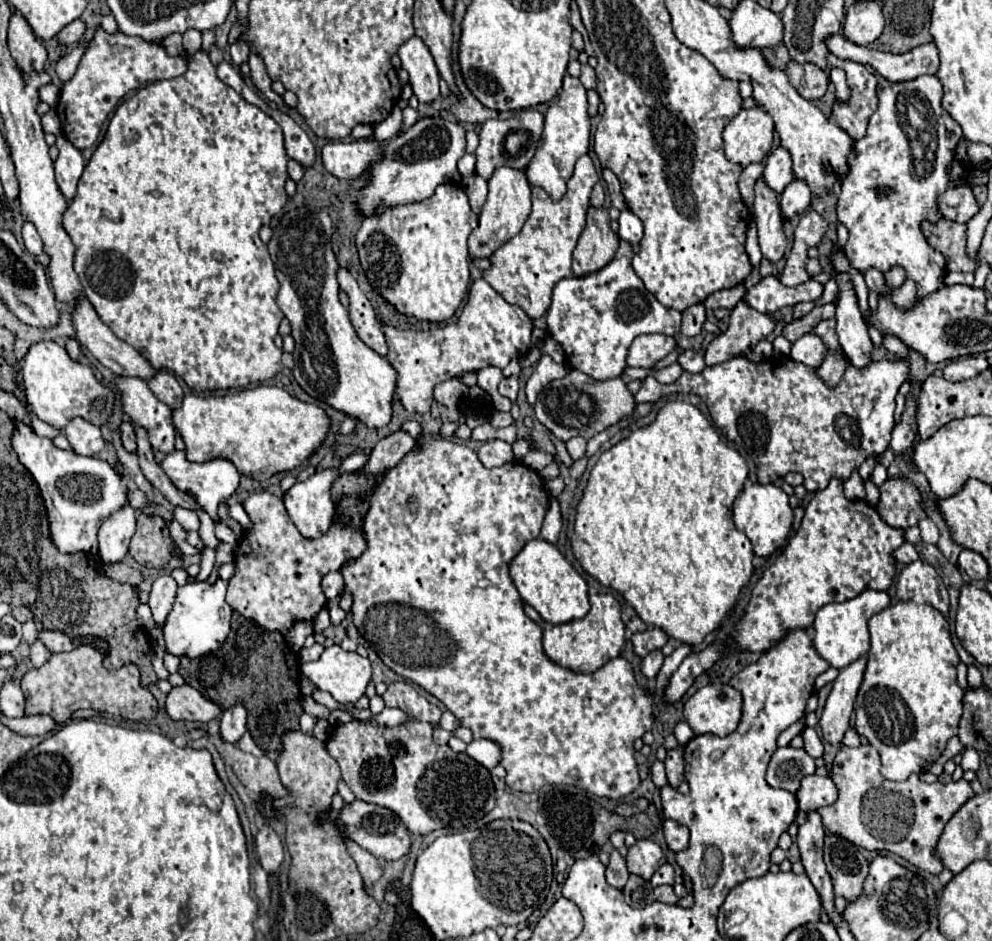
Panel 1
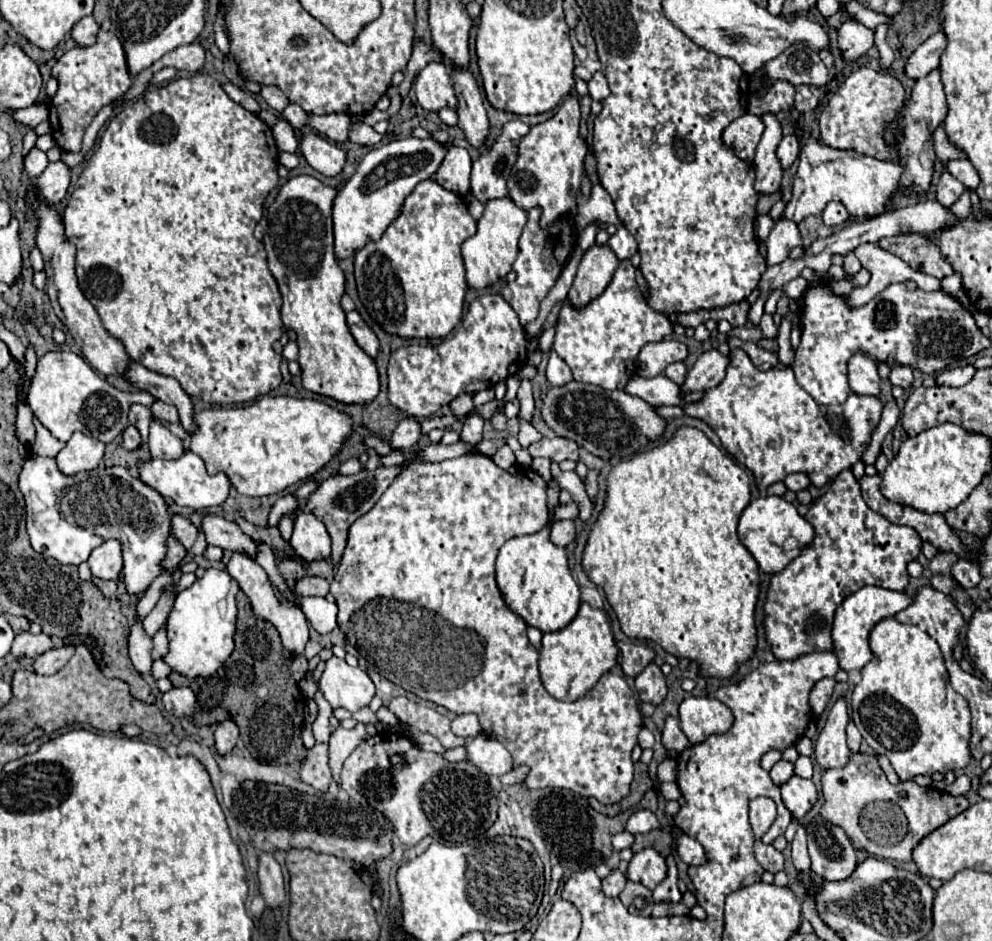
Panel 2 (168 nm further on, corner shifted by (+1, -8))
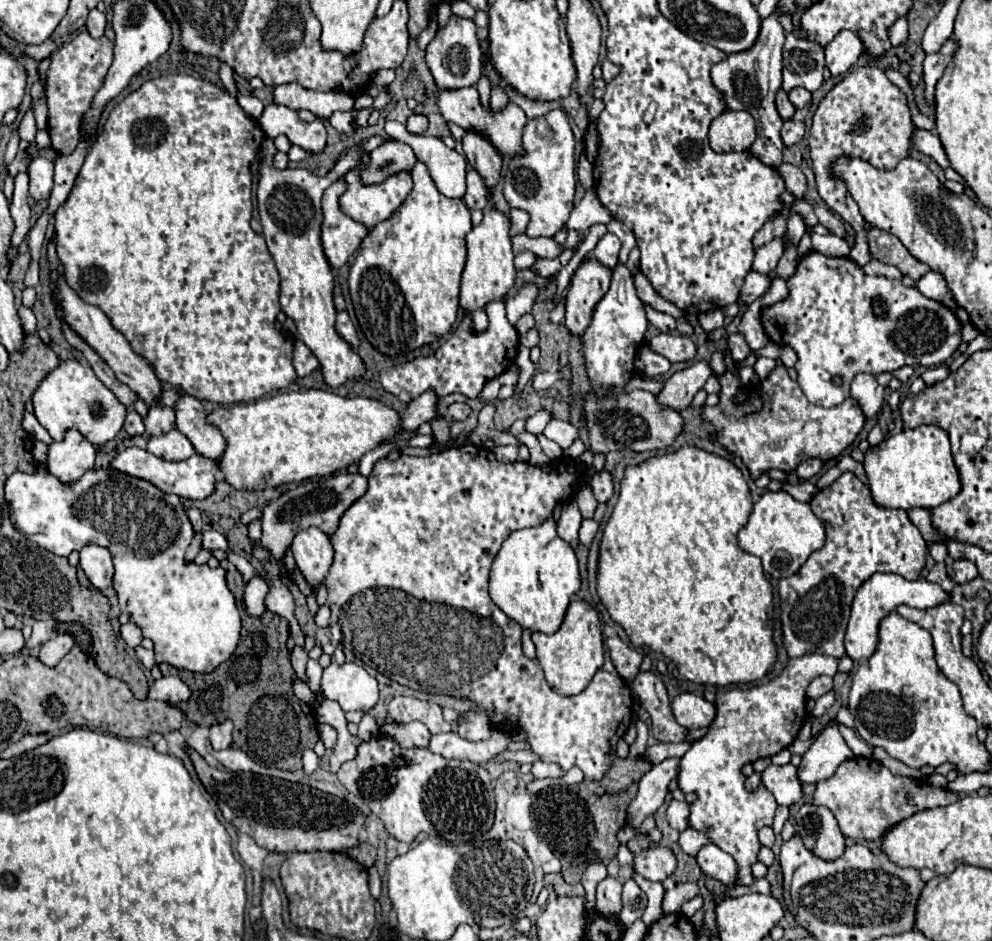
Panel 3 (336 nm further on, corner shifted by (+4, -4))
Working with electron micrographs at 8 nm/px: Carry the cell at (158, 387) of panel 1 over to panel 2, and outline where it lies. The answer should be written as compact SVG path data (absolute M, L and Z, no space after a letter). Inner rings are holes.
M155 400L155 402L151 404L151 412L153 412L153 416L159 418L159 420L179 424L179 414L177 414L177 408L173 408L173 404L165 404L165 402L161 402L161 400Z

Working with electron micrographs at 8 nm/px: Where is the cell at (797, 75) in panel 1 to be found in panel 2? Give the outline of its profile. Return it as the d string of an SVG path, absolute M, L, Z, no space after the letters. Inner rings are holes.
M797 86L795 88L795 110L809 112L819 104L819 88L817 86Z

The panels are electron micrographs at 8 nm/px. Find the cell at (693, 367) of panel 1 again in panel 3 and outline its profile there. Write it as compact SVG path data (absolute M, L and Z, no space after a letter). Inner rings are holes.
M644 344L644 346L638 350L638 356L636 356L634 368L636 368L642 376L654 378L654 376L666 374L666 372L670 370L670 362L668 362L662 354L654 352L648 344Z

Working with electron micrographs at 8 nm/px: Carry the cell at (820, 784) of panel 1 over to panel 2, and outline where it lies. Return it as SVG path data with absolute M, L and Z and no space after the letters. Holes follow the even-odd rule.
M793 776L787 784L781 786L781 796L785 806L791 810L791 814L801 820L817 802L817 788L813 780L805 780L801 776Z

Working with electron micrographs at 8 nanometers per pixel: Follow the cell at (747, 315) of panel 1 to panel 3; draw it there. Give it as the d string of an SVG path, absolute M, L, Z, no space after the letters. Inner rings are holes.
M696 362L686 370L680 370L672 374L662 390L656 394L656 400L662 406L668 406L676 412L682 412L692 404L692 398L696 396L698 390L704 388L706 380L712 376L712 368L706 362Z

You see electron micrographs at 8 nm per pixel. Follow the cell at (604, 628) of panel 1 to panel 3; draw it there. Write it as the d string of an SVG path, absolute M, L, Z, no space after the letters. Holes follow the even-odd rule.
M584 600L570 602L566 618L558 632L550 636L542 632L532 632L532 642L536 646L536 658L546 674L550 688L562 696L580 694L590 684L594 672L604 664L604 642L602 642L600 620L596 610Z

